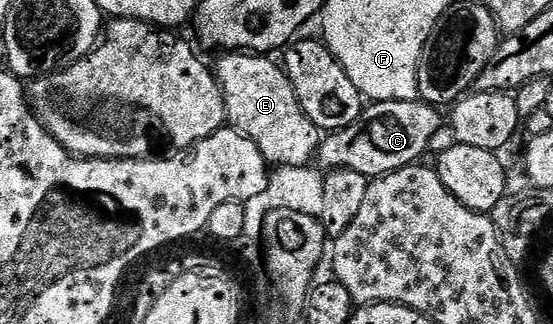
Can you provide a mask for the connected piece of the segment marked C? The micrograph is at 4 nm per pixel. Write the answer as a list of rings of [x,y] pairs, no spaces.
[[[422,100],[371,102],[364,105],[362,116],[349,124],[349,128],[330,131],[320,141],[317,162],[324,166],[324,171],[352,170],[361,172],[368,180],[414,166],[423,153],[430,151],[433,136],[444,129],[445,118],[439,114],[442,113],[436,107]]]

